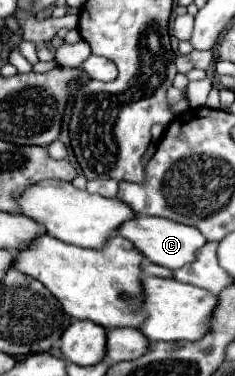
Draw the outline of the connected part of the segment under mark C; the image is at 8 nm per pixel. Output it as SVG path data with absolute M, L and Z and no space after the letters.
M135 216L131 220L127 220L125 224L121 224L121 228L117 230L123 238L127 238L133 246L137 246L139 252L143 252L143 256L159 266L165 266L169 270L177 270L189 262L193 262L195 252L207 242L201 232L197 232L197 228L187 226L187 224L177 224L173 220L165 220L165 218L153 218L153 216Z

